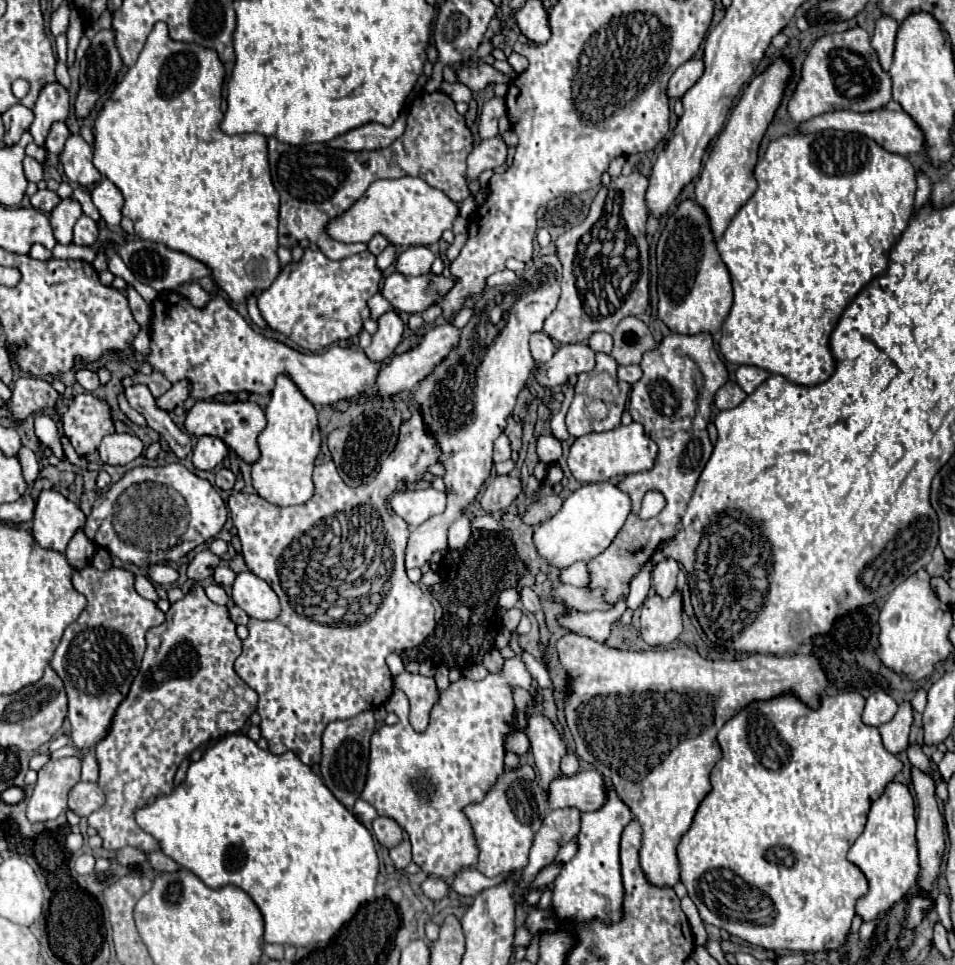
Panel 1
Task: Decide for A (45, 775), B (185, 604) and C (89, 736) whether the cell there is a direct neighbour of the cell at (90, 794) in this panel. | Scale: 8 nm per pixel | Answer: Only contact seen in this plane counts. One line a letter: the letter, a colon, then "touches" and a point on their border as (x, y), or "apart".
A: touches (68, 793)
B: touches (104, 801)
C: apart

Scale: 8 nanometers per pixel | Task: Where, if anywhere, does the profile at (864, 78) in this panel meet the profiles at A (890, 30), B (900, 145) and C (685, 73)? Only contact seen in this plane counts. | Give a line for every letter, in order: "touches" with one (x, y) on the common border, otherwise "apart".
A: touches (878, 56)
B: touches (838, 109)
C: apart

